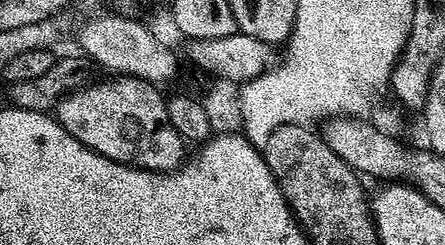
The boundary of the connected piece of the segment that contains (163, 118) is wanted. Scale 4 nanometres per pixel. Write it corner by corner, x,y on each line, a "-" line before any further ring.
136,76
107,79
111,80
103,80
100,84
92,82
85,88
78,88
75,92
69,93
59,101
57,119
64,130
73,134
77,142
89,146
89,150
109,158
114,164
130,164
133,168
144,168
146,172
171,172
184,163
185,141
169,120
167,100
159,93
162,91
148,80
139,80

